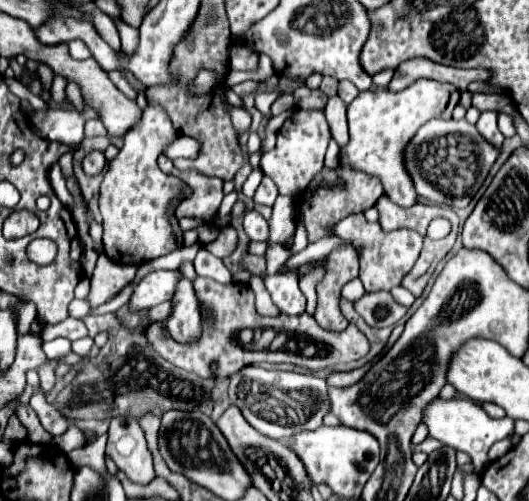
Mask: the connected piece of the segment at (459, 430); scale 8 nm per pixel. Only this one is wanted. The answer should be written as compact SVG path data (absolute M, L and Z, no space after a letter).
M435 398L427 408L425 408L425 414L423 414L423 420L425 424L429 426L429 436L455 448L455 450L461 450L461 452L467 452L473 460L473 466L475 466L475 472L481 474L485 470L485 466L489 466L489 448L507 438L511 432L513 432L513 420L509 416L505 418L491 418L483 408L481 404L469 400L469 398L453 398L453 400L443 400L443 398Z

